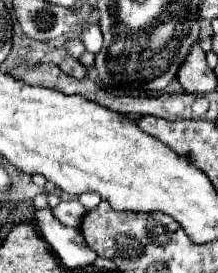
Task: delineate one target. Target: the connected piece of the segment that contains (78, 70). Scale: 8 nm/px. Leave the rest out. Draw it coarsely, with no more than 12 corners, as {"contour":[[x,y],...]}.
{"contour":[[77,59],[59,63],[63,73],[75,79],[85,77],[85,67]]}

